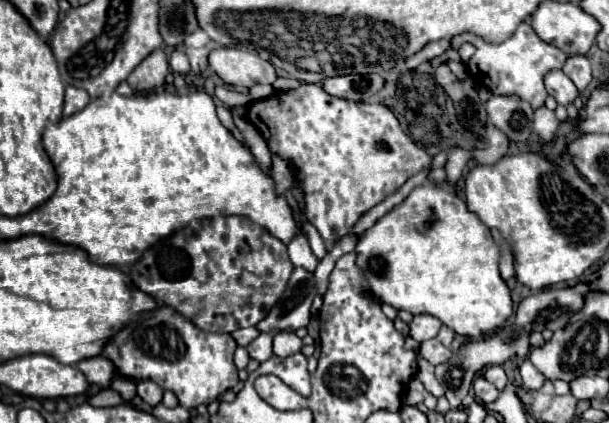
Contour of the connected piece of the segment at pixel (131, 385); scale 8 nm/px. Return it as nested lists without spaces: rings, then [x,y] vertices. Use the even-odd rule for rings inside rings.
[[[118,377],[120,379],[113,379],[110,388],[120,393],[125,401],[130,401],[136,396],[136,384],[133,380]]]

